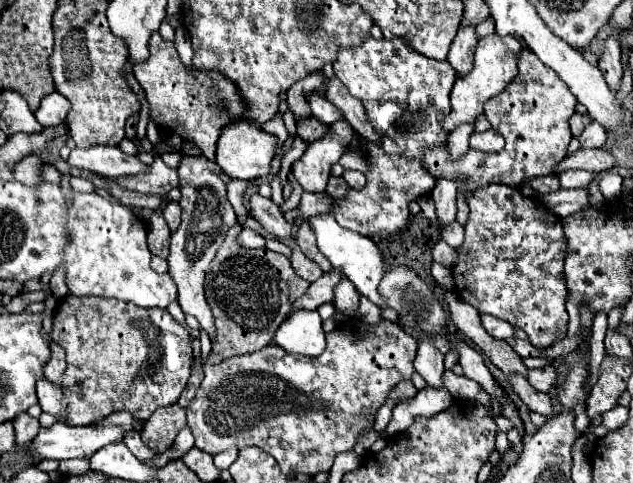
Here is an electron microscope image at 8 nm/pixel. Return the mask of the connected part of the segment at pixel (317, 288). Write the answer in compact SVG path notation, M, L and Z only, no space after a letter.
M338 267L330 273L324 273L318 281L310 285L310 289L300 299L294 301L292 309L318 309L322 303L332 303L334 285L338 285L340 279L344 279L344 275L342 271L338 271Z

